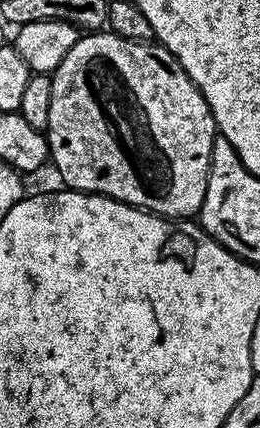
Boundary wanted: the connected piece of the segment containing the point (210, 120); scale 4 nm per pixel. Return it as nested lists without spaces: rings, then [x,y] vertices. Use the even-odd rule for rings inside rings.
[[[102,30],[82,35],[67,50],[67,58],[59,62],[59,66],[51,73],[51,118],[47,129],[49,142],[49,160],[57,167],[61,180],[66,189],[75,192],[87,192],[98,196],[110,196],[112,200],[121,200],[125,204],[132,204],[134,208],[143,208],[146,212],[155,212],[158,216],[170,218],[193,218],[200,213],[201,203],[207,194],[207,178],[209,177],[209,163],[211,150],[215,138],[219,135],[217,123],[203,98],[201,89],[196,88],[193,79],[183,70],[183,66],[168,50],[156,42],[144,40],[128,40],[119,38],[115,33]]]

